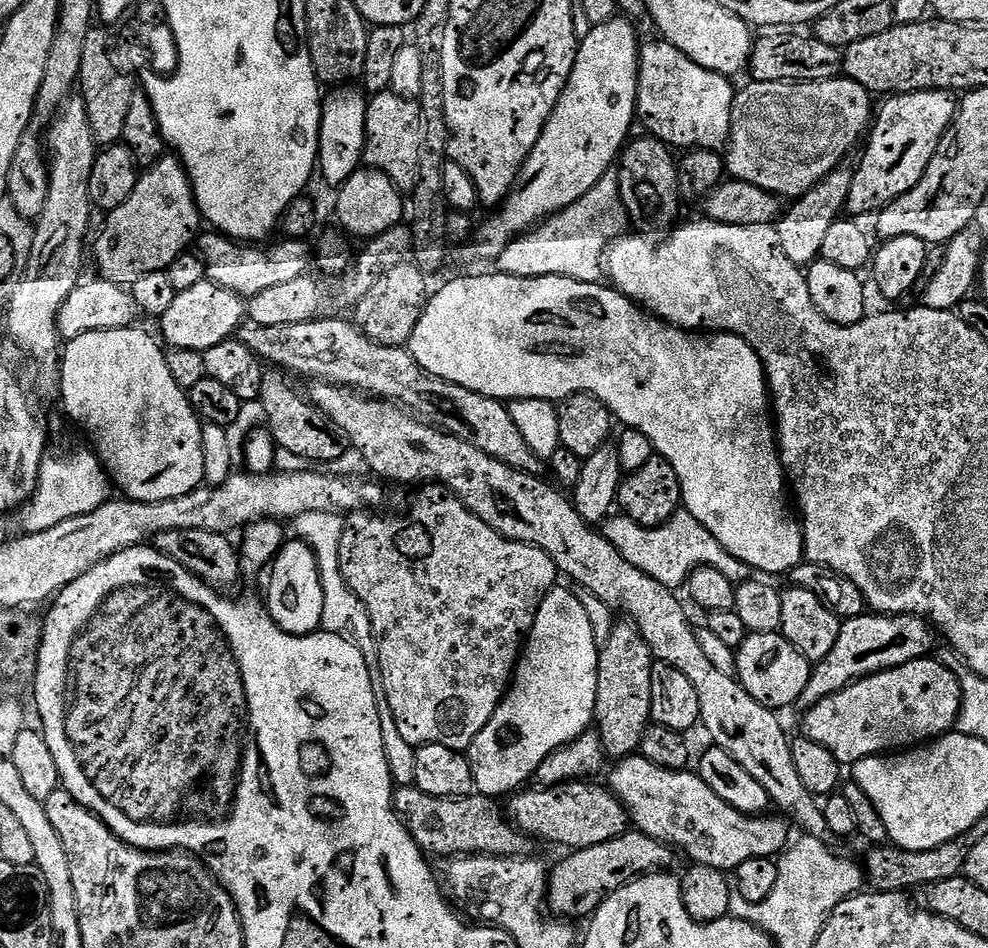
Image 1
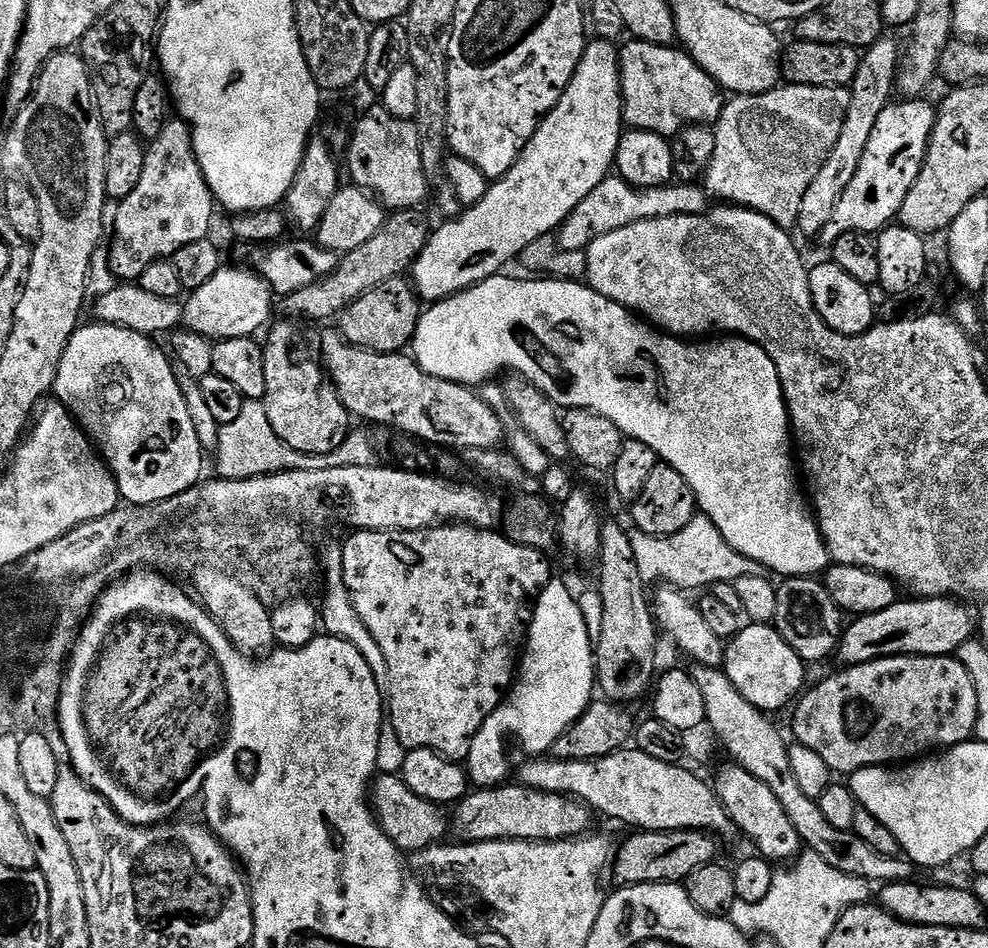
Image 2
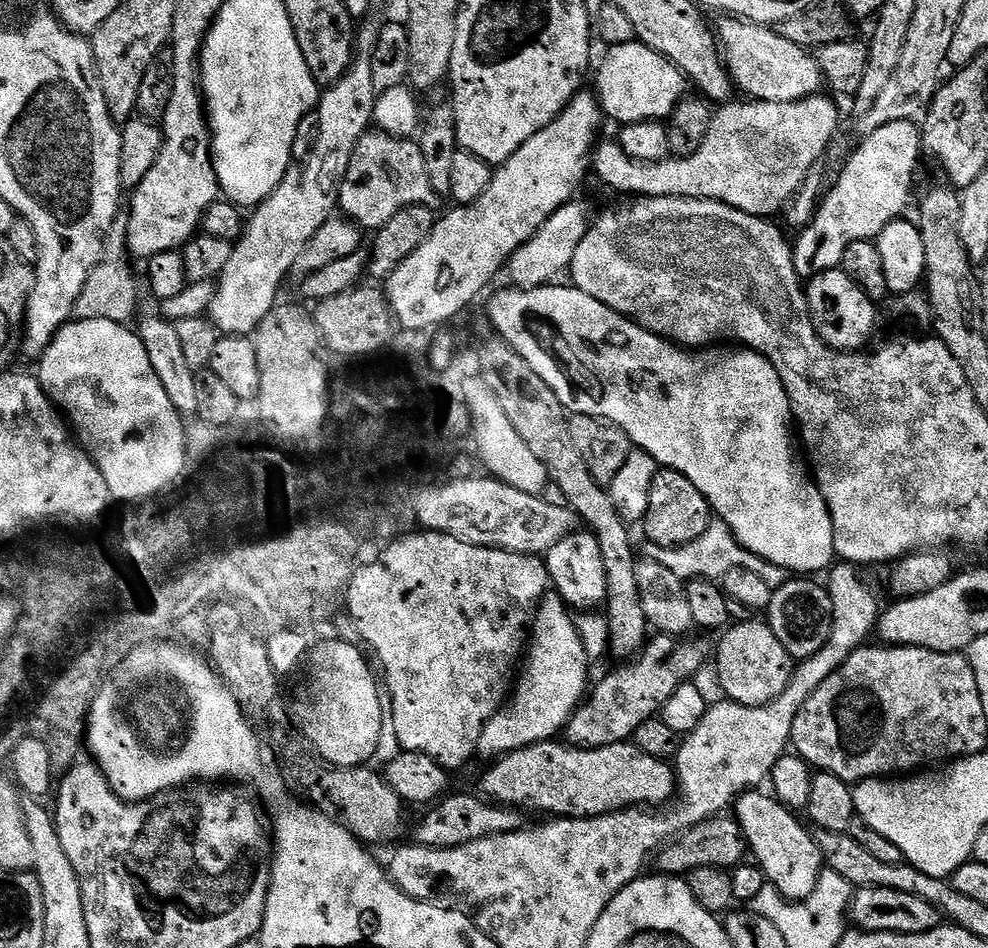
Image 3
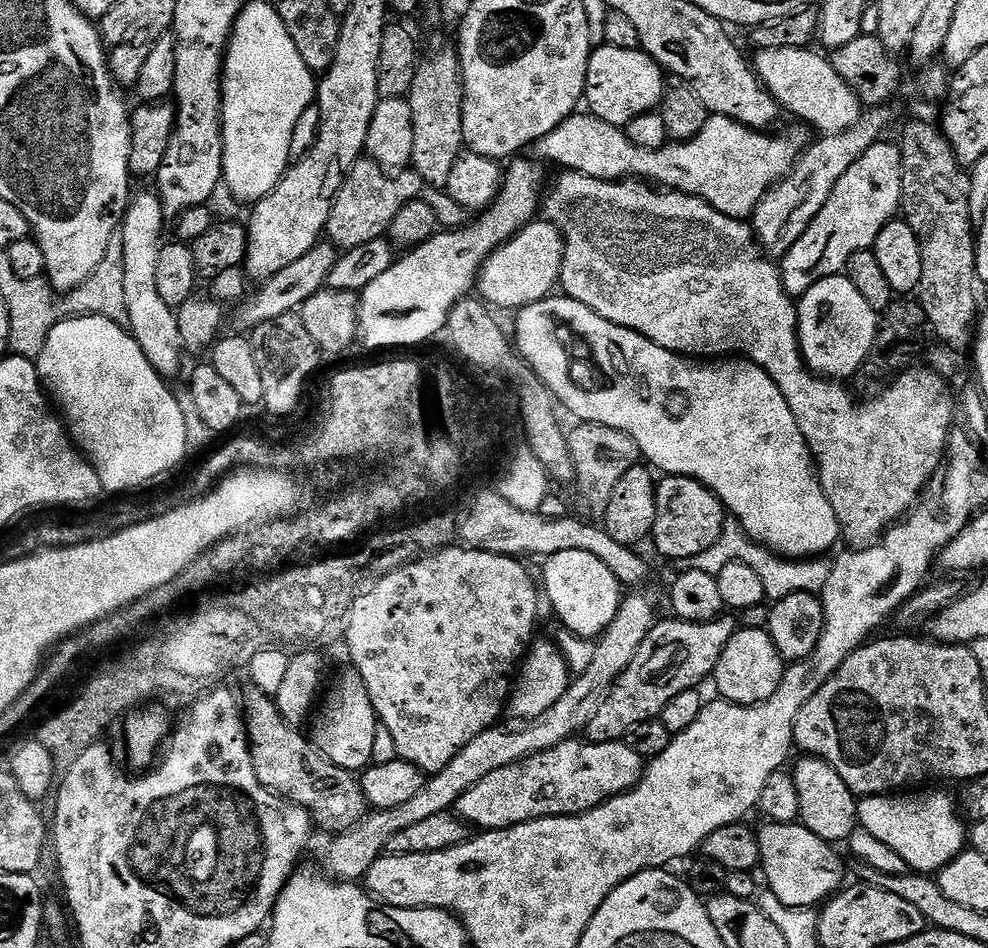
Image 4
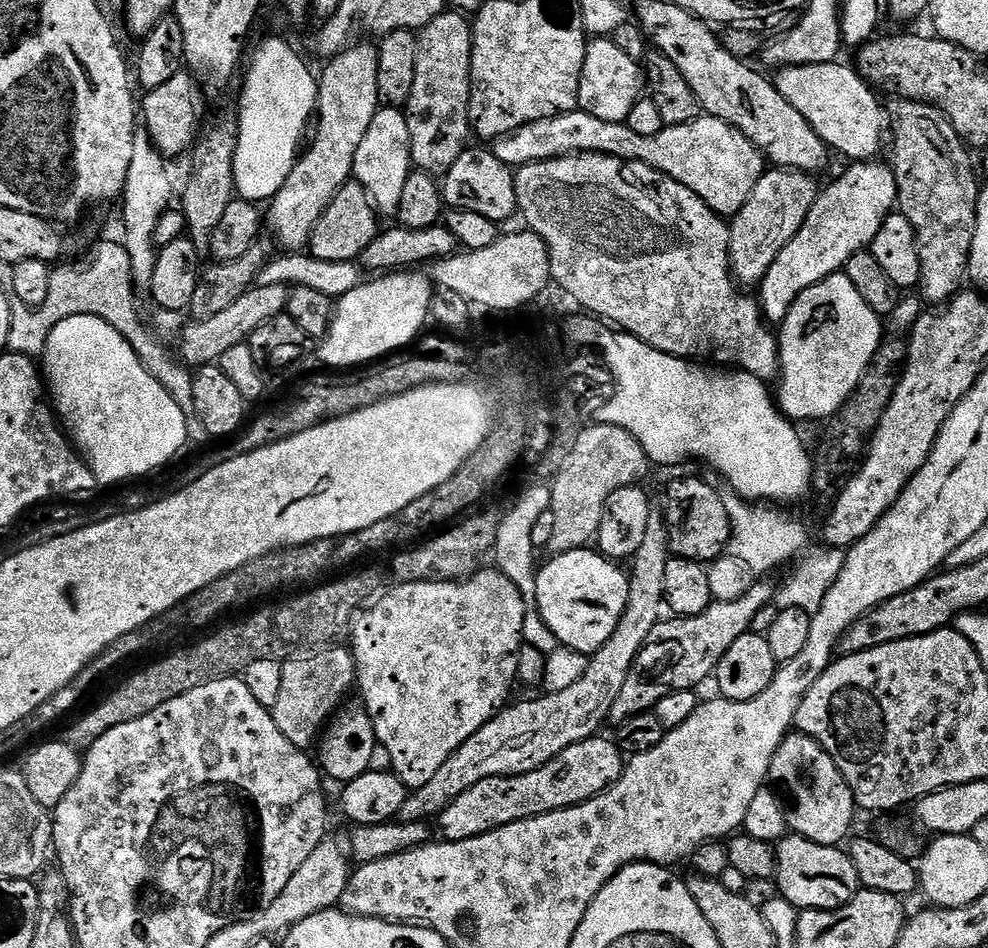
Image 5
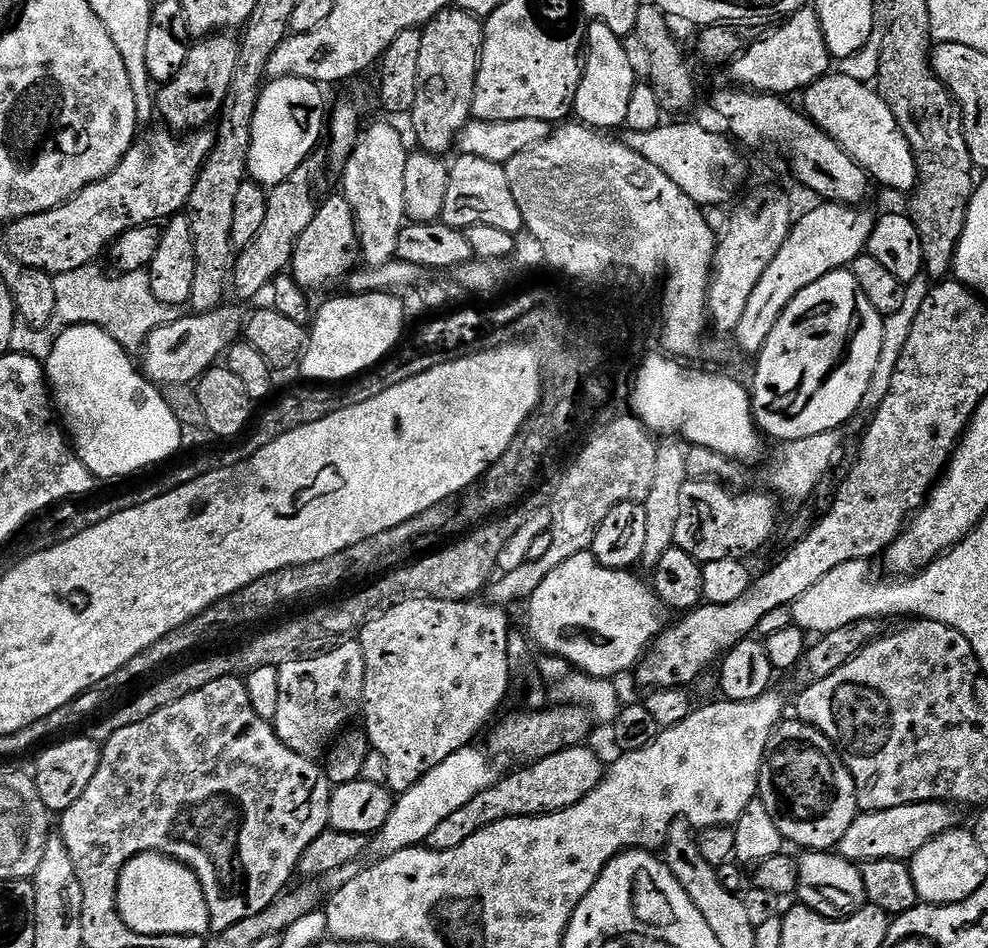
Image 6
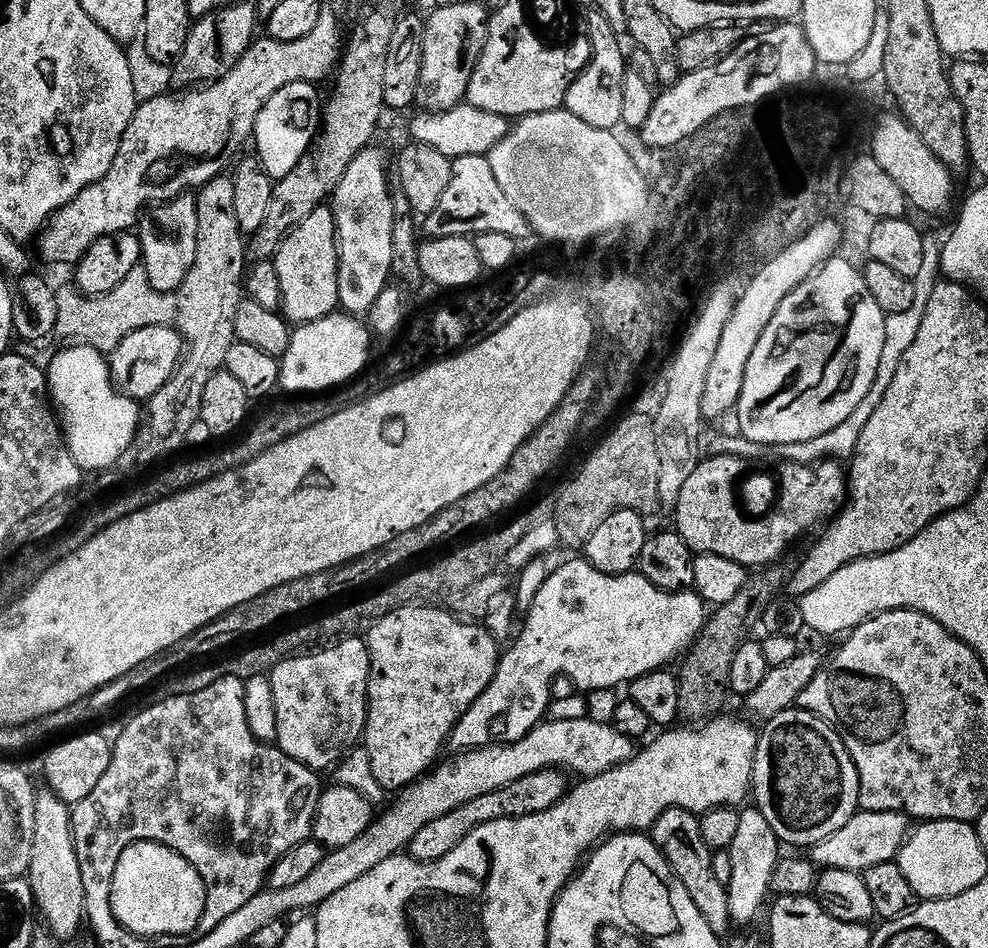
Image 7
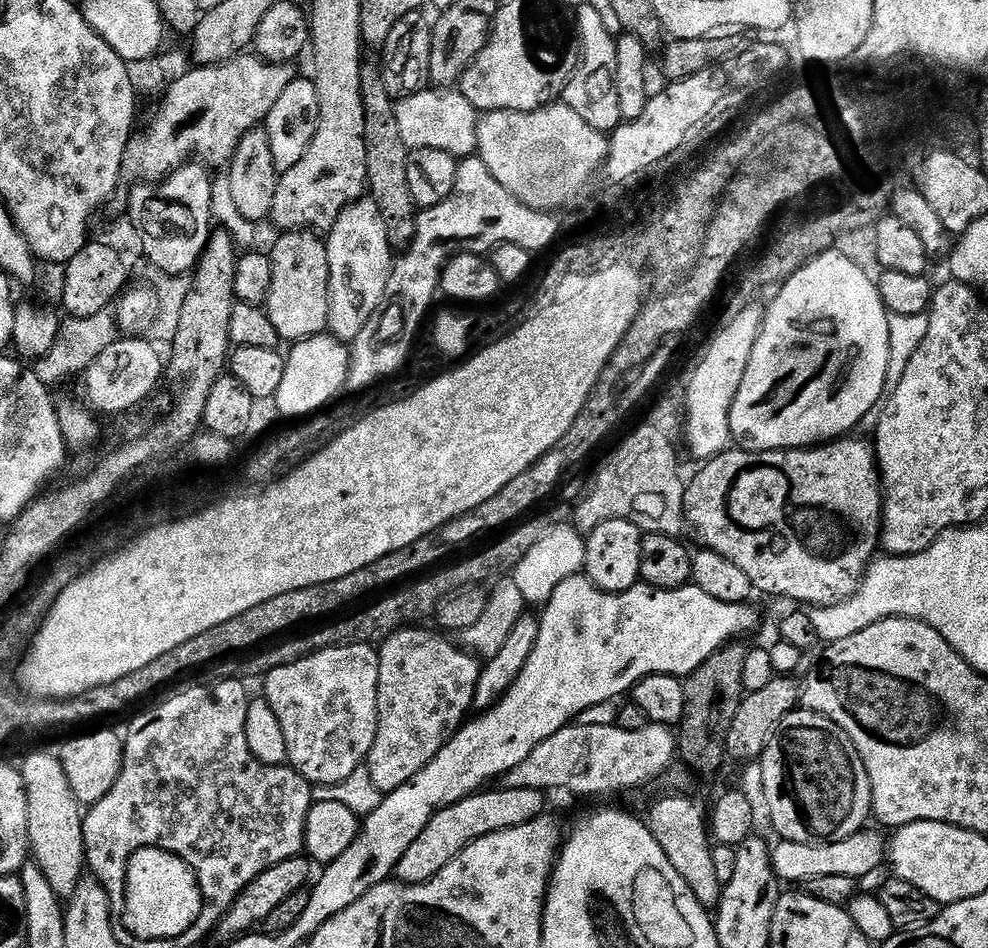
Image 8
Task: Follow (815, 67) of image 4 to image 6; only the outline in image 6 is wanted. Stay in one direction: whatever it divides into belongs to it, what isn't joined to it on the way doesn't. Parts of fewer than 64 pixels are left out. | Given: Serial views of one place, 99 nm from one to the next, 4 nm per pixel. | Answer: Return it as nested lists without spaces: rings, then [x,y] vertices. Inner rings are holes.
[[[829,74],[805,88],[802,99],[808,119],[832,140],[837,140],[875,183],[877,180],[882,187],[905,194],[915,189],[918,173],[912,147],[875,87],[841,74]]]

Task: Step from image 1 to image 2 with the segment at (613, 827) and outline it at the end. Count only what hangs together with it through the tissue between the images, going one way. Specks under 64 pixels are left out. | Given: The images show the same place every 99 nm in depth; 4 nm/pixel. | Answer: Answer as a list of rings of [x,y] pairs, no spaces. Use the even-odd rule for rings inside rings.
[[[505,782],[495,788],[469,791],[451,809],[450,832],[457,836],[457,841],[465,844],[481,844],[487,840],[554,842],[574,840],[585,835],[591,829],[588,827],[591,826],[592,819],[592,809],[570,796],[534,790],[519,782]]]

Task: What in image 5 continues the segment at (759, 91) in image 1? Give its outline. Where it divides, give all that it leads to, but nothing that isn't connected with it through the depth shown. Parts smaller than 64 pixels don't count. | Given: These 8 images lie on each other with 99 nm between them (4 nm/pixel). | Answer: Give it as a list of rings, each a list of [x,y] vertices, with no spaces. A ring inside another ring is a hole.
[[[577,110],[530,122],[517,132],[500,137],[490,150],[513,170],[521,169],[525,164],[557,160],[581,152],[601,152],[603,156],[616,156],[625,162],[642,162],[674,178],[674,182],[686,186],[686,190],[694,190],[706,206],[725,218],[737,216],[742,206],[746,206],[754,186],[758,186],[758,178],[766,171],[764,153],[756,149],[746,134],[707,114],[701,114],[689,124],[673,128],[665,126],[658,134],[647,136],[630,130],[626,122],[602,122],[602,118],[594,118],[594,114]]]

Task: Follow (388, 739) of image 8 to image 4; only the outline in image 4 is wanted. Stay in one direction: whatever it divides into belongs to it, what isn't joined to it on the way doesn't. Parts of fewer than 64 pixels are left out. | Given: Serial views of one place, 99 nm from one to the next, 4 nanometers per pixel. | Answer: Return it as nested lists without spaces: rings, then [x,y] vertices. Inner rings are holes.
[[[467,546],[456,547],[442,548],[438,552],[420,557],[405,568],[399,568],[379,577],[371,587],[357,595],[356,601],[352,603],[352,611],[348,614],[346,625],[346,645],[348,644],[348,656],[352,659],[351,667],[362,678],[362,682],[366,682],[366,690],[370,694],[370,702],[376,711],[377,721],[390,730],[390,735],[394,738],[394,746],[397,748],[397,757],[410,762],[425,774],[440,772],[468,743],[478,738],[478,734],[493,727],[499,721],[496,719],[500,715],[502,717],[505,715],[506,705],[514,687],[514,677],[525,659],[524,651],[532,640],[532,631],[538,626],[537,605],[541,600],[538,584],[537,581],[536,584],[532,581],[527,570],[520,565],[523,563],[517,557],[480,552],[477,548]]]

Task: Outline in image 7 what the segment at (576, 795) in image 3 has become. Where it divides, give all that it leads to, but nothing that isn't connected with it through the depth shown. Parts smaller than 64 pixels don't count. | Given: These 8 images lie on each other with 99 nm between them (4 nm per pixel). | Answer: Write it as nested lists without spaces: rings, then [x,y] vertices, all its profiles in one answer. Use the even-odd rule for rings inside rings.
[[[559,770],[530,774],[502,790],[494,790],[494,794],[482,794],[482,798],[474,798],[474,802],[466,802],[466,806],[458,806],[458,810],[450,810],[450,814],[442,814],[442,818],[434,818],[430,826],[418,830],[418,834],[412,839],[410,845],[412,859],[420,860],[423,864],[433,864],[435,860],[446,858],[446,854],[450,854],[454,846],[458,846],[473,830],[486,822],[494,822],[502,818],[513,820],[550,810],[559,800],[563,800],[569,791],[570,784],[564,780],[567,780],[565,773]]]

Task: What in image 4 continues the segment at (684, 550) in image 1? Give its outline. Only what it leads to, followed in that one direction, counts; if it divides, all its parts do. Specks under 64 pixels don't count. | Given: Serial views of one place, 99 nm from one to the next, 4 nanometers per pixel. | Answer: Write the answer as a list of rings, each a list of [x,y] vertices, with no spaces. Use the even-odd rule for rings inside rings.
[[[727,517],[720,532],[718,542],[704,550],[702,554],[684,562],[685,567],[701,570],[704,574],[716,577],[722,572],[723,567],[732,562],[742,562],[754,570],[754,574],[761,578],[765,597],[772,602],[788,597],[790,593],[810,593],[817,595],[821,593],[829,577],[831,565],[822,558],[810,558],[807,560],[795,560],[779,556],[770,551],[755,540],[751,540],[744,532],[744,528],[732,517]]]

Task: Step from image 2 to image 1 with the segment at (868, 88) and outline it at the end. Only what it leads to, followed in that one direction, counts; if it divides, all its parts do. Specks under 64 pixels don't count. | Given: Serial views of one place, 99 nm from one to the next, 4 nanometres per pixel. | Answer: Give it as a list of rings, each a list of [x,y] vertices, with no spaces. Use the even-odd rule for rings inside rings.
[[[846,166],[836,168],[806,195],[799,197],[789,211],[777,221],[776,229],[783,252],[788,258],[801,268],[811,264],[820,256],[823,239],[836,219],[847,207],[850,186],[853,185],[853,171]]]

